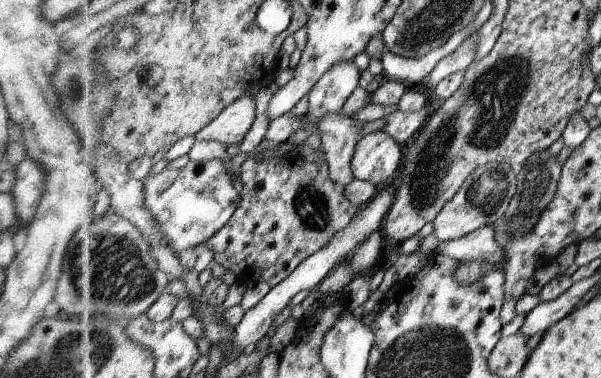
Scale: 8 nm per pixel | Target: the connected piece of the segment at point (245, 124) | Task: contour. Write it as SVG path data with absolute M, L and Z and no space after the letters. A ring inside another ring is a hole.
M245 96L229 106L212 124L196 137L198 141L220 141L234 150L245 141L258 118L258 103L255 96Z

